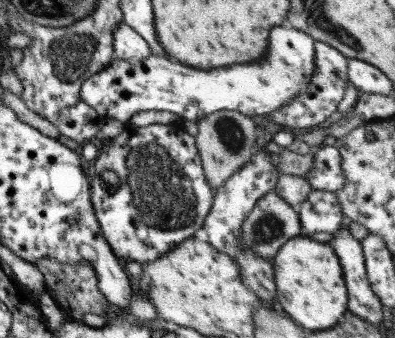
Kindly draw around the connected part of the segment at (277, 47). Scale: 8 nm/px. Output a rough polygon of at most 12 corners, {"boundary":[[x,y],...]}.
{"boundary":[[270,28],[266,58],[203,71],[112,56],[81,84],[98,117],[265,116],[306,91],[309,34]]}

